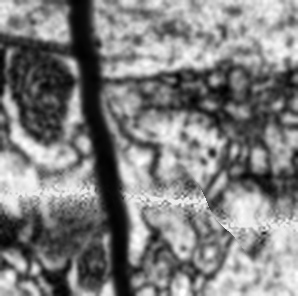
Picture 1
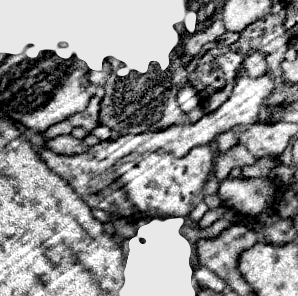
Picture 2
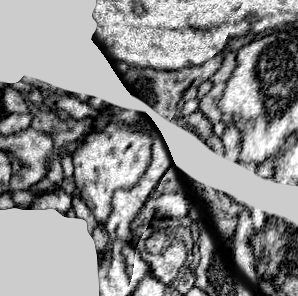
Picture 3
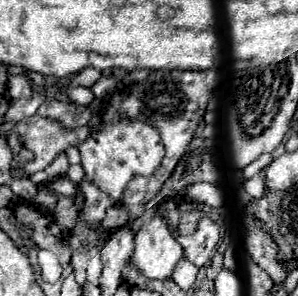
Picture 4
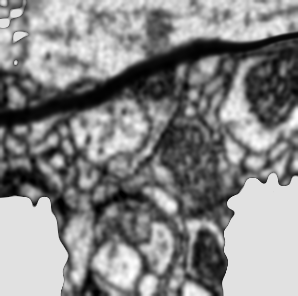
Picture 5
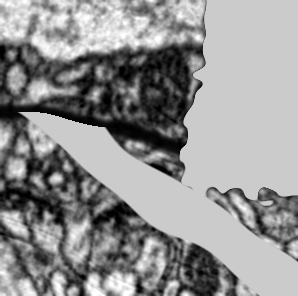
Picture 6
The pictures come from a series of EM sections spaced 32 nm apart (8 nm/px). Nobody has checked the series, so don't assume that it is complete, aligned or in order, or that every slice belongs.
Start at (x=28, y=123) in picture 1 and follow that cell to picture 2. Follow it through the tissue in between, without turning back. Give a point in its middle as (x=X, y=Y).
(x=46, y=80)

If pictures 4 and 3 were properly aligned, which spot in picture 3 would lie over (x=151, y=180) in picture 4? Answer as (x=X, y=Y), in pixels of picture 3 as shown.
(x=133, y=197)

